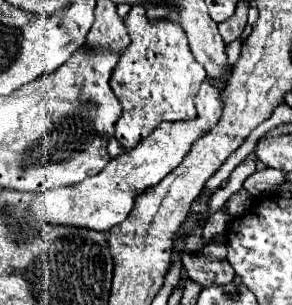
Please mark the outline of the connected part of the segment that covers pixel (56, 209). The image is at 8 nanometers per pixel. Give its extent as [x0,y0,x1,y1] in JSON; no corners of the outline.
[30,79,224,231]

